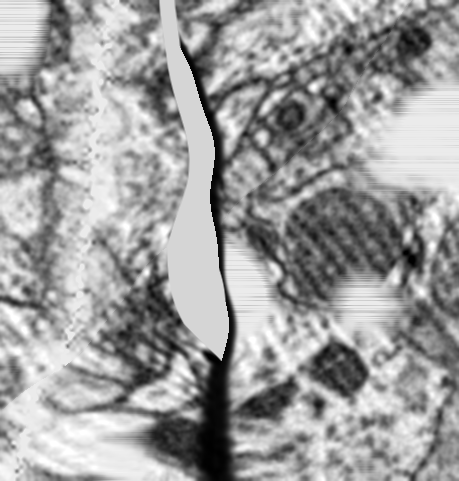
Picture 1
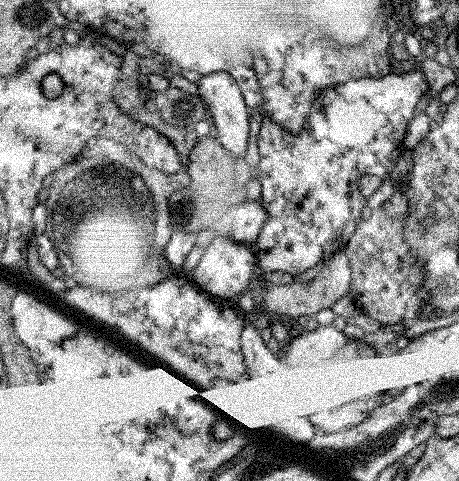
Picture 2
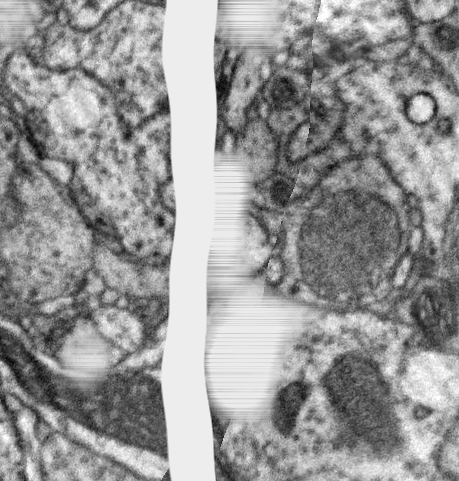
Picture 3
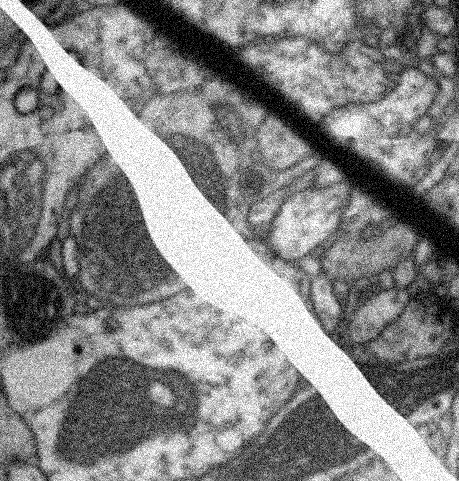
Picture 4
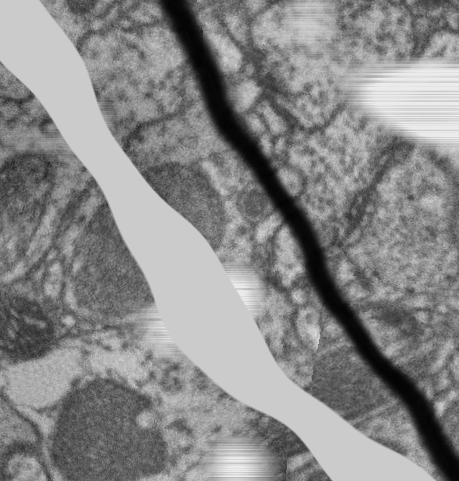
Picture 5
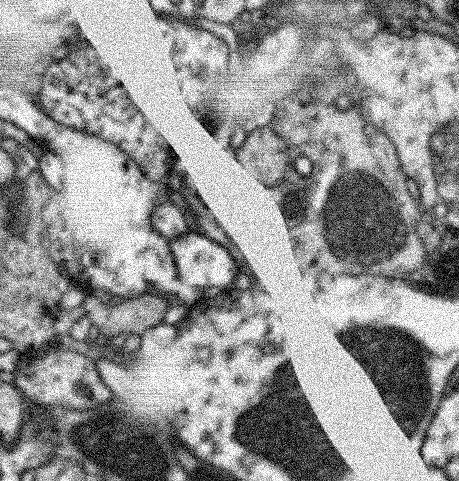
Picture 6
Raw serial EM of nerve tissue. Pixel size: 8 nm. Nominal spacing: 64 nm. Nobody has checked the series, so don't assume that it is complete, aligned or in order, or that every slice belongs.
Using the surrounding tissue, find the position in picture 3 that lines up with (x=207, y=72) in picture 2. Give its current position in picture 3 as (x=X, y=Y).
(x=261, y=54)

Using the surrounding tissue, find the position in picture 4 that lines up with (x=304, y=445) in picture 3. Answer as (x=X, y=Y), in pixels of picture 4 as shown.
(x=167, y=427)

